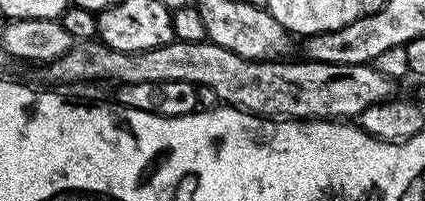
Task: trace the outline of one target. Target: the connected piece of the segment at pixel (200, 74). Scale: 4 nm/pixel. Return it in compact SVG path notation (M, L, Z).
M92 40L72 45L65 56L46 63L45 70L51 84L99 82L102 78L125 86L185 80L196 87L213 88L220 103L272 120L355 120L369 107L392 97L392 79L385 77L374 65L342 66L306 60L291 61L242 58L210 40L176 40L161 48L143 50L140 54L114 50L98 40Z

